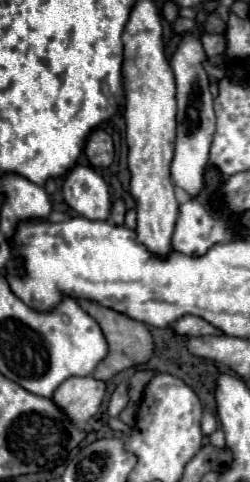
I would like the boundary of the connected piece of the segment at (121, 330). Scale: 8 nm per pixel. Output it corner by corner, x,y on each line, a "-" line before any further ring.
81,301
79,305
85,313
89,313
99,323
99,327
109,343
109,357
105,357
105,361
101,361
101,365
97,365
97,369
93,373
95,379
109,381
113,375
117,375
129,367
143,365
153,357
153,337
145,323
133,321
121,313
113,313
113,309
101,309
101,305
93,305
91,301

